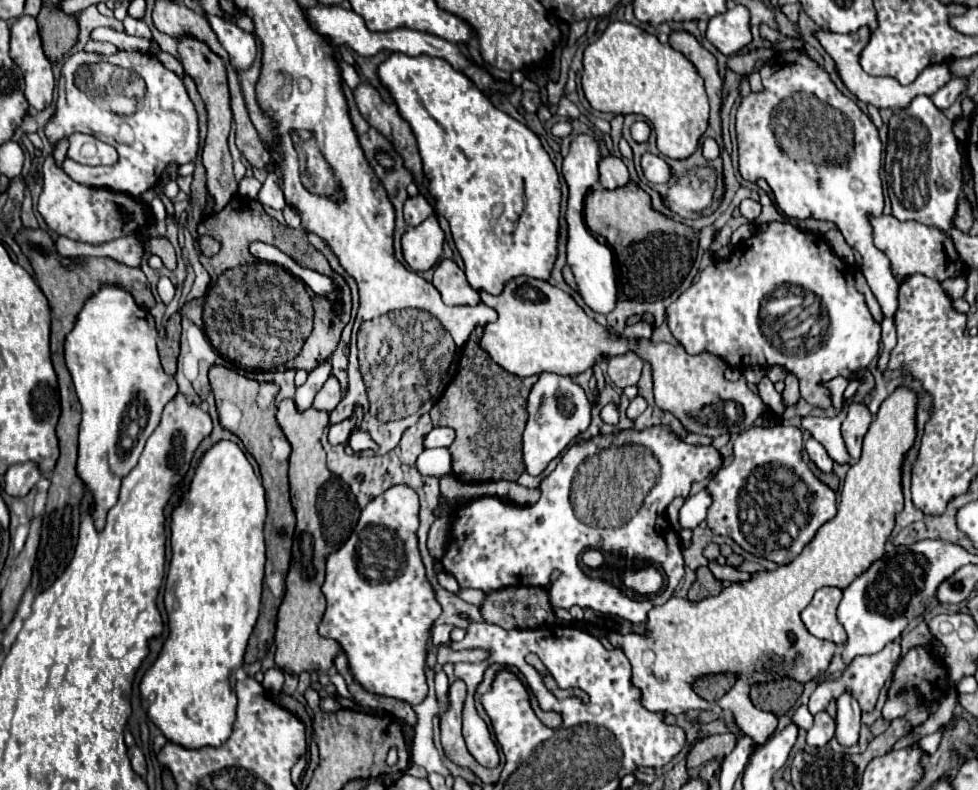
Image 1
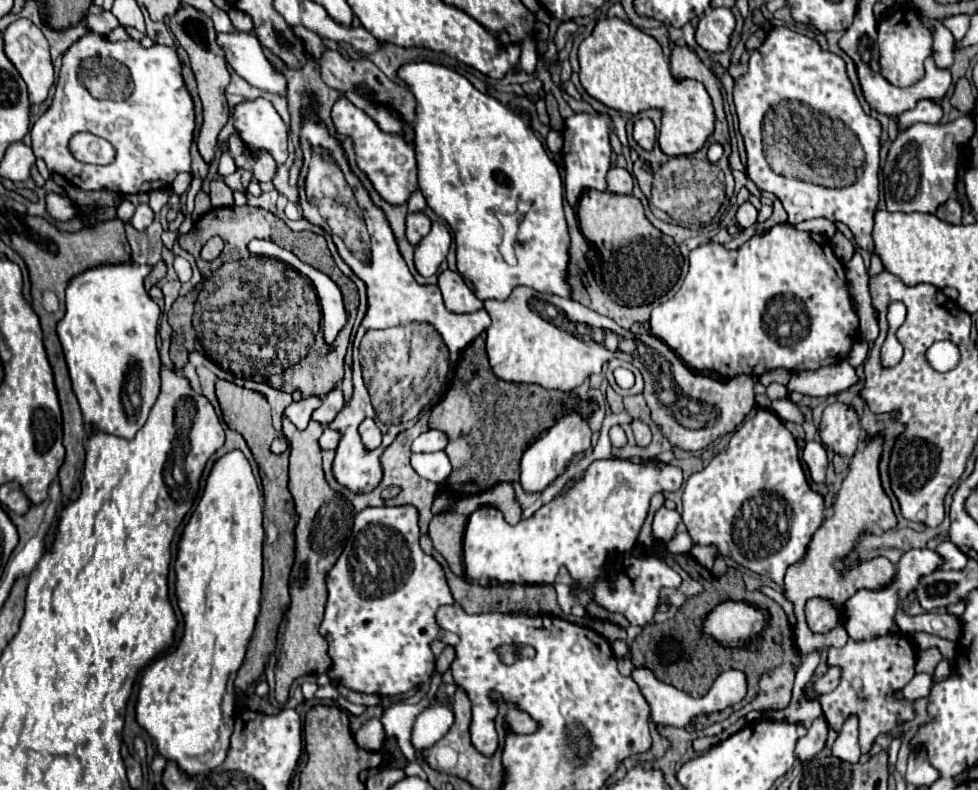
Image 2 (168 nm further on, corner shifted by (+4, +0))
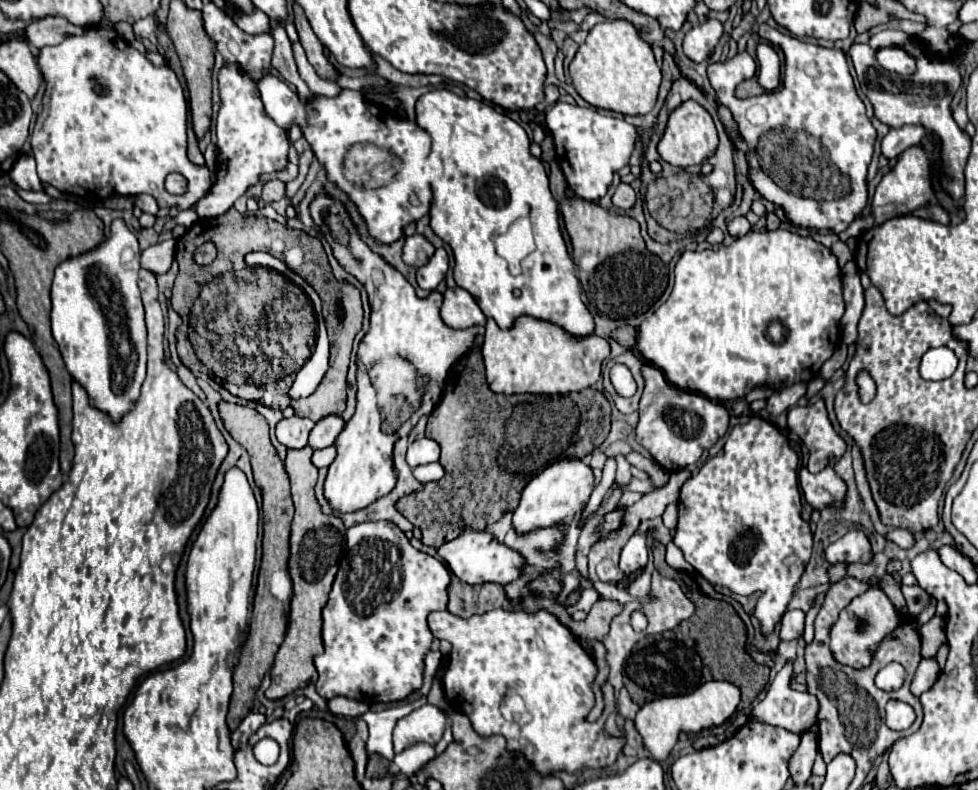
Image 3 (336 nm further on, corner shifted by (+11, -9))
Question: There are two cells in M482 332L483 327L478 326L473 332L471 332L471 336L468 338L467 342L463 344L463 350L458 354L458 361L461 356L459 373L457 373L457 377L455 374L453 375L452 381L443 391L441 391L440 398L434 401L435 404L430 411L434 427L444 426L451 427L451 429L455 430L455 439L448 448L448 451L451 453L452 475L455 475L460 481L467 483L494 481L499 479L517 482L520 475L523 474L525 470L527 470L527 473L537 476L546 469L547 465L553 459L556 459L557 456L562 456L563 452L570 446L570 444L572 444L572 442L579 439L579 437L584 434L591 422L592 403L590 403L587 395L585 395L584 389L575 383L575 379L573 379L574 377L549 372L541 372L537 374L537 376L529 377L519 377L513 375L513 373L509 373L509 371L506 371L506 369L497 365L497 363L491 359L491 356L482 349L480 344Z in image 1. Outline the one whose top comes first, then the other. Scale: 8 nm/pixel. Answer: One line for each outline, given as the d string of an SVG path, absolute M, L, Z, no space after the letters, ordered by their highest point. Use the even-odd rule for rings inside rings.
M478 326L476 329L473 330L473 332L471 332L471 336L468 338L467 342L465 342L465 344L463 344L463 350L458 354L458 361L459 361L459 357L461 356L461 363L459 363L459 373L457 373L457 377L455 374L453 375L452 381L449 383L449 385L446 386L446 388L443 391L441 391L440 398L438 398L438 400L434 401L435 404L433 405L433 407L430 411L430 415L431 415L431 419L433 420L432 422L433 422L434 427L444 426L444 427L451 427L451 429L455 430L455 439L453 440L453 443L451 443L450 447L448 448L448 451L451 453L452 475L455 475L455 477L457 479L459 479L460 481L467 482L467 483L494 481L494 480L499 480L499 479L506 479L507 481L517 482L519 480L520 475L523 474L523 472L526 470L525 462L524 462L524 458L523 458L523 449L522 449L522 434L524 432L526 418L527 418L527 416L526 416L526 397L528 397L528 395L529 395L529 390L531 389L531 386L534 385L534 382L537 382L538 377L537 376L519 377L517 375L513 375L513 373L509 373L509 371L506 371L506 369L503 369L503 367L497 365L497 363L495 363L495 361L493 361L493 359L491 359L491 356L488 355L488 353L486 353L486 351L484 351L484 349L482 349L482 347L481 347L480 340L481 340L482 332L483 332L483 327Z
M541 372L526 397L526 424L522 434L523 458L527 473L539 475L547 465L581 437L591 422L592 403L574 377Z

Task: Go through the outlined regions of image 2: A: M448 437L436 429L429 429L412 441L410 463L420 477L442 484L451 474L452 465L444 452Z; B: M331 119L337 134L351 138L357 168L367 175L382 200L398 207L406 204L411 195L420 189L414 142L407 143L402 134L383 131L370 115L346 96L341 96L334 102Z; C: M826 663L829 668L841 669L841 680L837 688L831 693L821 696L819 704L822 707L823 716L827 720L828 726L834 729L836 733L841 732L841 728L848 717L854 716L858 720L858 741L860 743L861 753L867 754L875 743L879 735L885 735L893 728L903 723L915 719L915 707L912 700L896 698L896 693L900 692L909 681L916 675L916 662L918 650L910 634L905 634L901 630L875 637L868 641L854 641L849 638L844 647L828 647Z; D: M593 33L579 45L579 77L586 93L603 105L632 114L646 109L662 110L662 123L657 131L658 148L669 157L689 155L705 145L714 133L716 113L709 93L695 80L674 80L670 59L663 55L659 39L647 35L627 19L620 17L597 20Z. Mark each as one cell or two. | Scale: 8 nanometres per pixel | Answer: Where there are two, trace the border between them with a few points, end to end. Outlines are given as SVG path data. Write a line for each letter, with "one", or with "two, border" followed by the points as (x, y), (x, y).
A: two, border (443, 450), (427, 451), (412, 453)
B: one
C: one
D: one

